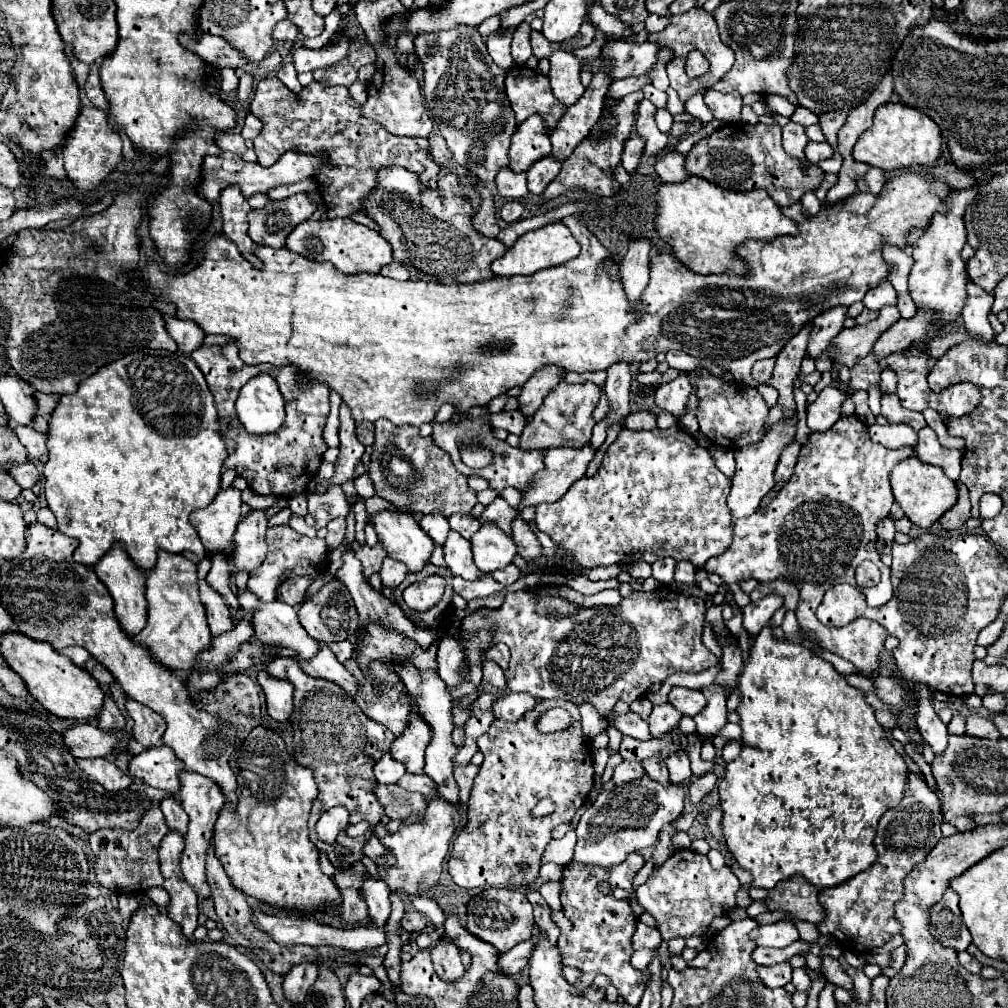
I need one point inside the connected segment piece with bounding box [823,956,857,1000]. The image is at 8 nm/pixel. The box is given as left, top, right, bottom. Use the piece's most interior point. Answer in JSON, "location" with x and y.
{"location":[832,969]}

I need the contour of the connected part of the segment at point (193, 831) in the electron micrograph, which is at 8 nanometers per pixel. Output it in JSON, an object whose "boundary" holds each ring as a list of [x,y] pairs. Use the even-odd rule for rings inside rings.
{"boundary":[[[187,770],[181,772],[181,792],[177,794],[177,798],[181,800],[181,806],[189,816],[189,832],[185,836],[185,852],[181,858],[181,870],[183,870],[183,876],[187,878],[187,884],[197,892],[199,902],[211,898],[211,888],[205,878],[205,858],[207,858],[209,846],[213,844],[215,822],[225,804],[225,798],[221,794],[223,792],[209,778],[199,776],[195,772],[187,772]]]}

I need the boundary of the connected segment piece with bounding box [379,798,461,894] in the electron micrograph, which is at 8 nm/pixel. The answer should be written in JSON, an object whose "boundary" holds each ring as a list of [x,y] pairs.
{"boundary":[[[431,798],[427,804],[423,822],[417,822],[417,820],[419,820],[417,816],[411,816],[407,818],[407,822],[401,824],[399,832],[387,834],[381,838],[381,842],[397,858],[397,864],[389,870],[379,868],[379,874],[389,888],[403,894],[423,894],[437,884],[439,874],[443,870],[441,864],[449,852],[449,840],[455,834],[457,826],[461,824],[461,804],[451,804],[443,798]]]}

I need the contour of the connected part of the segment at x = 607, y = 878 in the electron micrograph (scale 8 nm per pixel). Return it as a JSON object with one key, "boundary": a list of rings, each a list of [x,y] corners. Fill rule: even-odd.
{"boundary":[[[639,852],[629,854],[625,862],[613,868],[601,868],[601,866],[585,866],[579,862],[571,862],[569,868],[563,868],[563,878],[561,878],[561,904],[563,904],[563,914],[567,920],[571,920],[573,928],[567,934],[561,934],[557,940],[559,952],[563,956],[563,966],[573,966],[581,970],[581,976],[577,978],[575,984],[571,984],[573,994],[583,994],[589,986],[593,986],[593,980],[597,974],[603,974],[609,978],[609,982],[617,988],[619,996],[629,1004],[629,1006],[639,1006],[641,996],[647,988],[649,974],[635,970],[631,966],[631,956],[633,956],[633,946],[631,946],[631,936],[635,932],[637,920],[631,912],[629,900],[617,900],[611,894],[603,894],[599,890],[601,882],[607,882],[611,890],[623,888],[629,890],[633,884],[635,874],[643,868],[645,860]]]}

